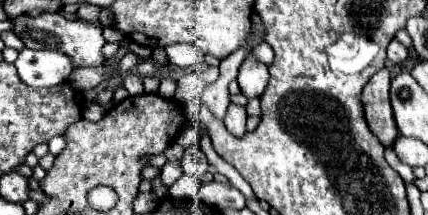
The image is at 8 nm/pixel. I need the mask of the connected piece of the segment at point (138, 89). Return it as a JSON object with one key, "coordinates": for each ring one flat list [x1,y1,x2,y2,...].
{"coordinates":[[126,75,124,79,124,89,130,93,130,95,142,95,144,89,142,89,142,77,140,75]]}

